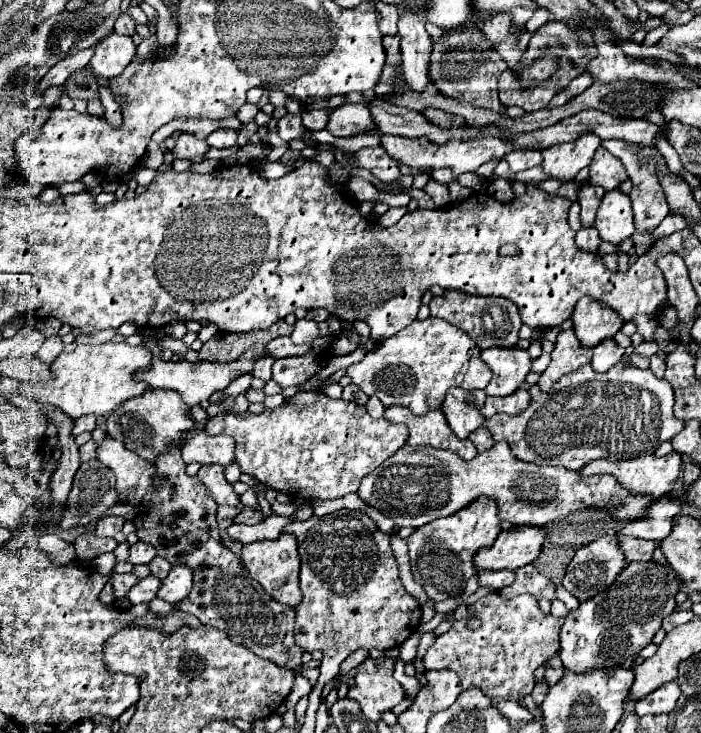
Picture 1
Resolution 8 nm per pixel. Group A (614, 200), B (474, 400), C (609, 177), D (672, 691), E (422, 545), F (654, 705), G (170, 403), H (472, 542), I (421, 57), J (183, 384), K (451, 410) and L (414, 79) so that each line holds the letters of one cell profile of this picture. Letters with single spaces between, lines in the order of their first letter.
A
B K
C
D F
E H
G
I L
J

